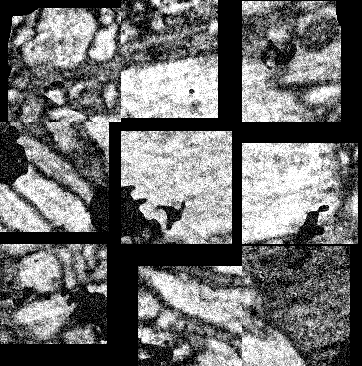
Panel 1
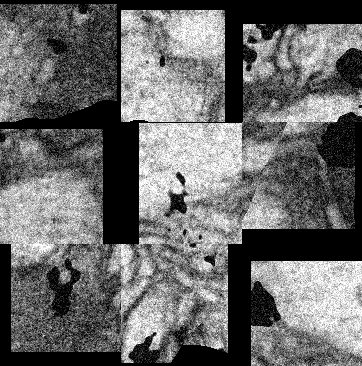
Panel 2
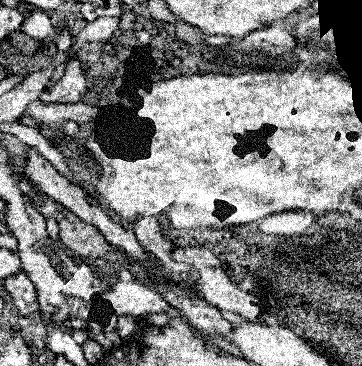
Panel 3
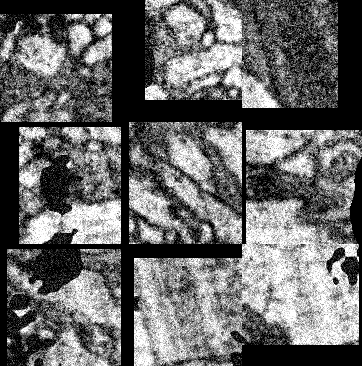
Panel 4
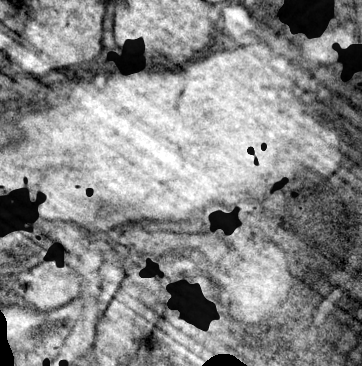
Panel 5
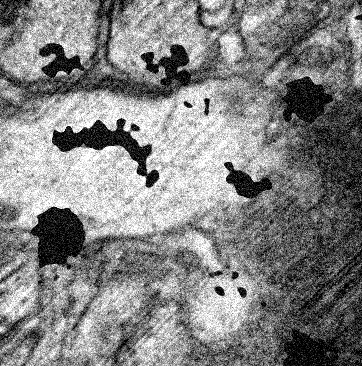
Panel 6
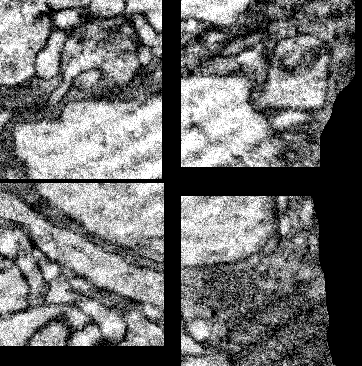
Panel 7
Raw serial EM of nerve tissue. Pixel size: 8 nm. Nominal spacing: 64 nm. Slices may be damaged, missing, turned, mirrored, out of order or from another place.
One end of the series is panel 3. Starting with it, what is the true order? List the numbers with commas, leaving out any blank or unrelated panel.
3, 4, 1, 7, 2, 5, 6

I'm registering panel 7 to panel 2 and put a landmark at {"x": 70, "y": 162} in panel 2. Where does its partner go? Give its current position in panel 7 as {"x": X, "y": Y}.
{"x": 225, "y": 70}

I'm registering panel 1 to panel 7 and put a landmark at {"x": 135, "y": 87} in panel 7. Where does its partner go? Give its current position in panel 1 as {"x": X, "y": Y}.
{"x": 157, "y": 56}

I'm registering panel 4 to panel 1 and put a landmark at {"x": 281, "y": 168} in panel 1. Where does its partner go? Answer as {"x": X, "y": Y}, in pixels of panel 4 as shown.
{"x": 171, "y": 293}

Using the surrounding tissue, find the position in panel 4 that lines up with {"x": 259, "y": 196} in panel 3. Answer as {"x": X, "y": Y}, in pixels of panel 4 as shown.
{"x": 159, "y": 350}

